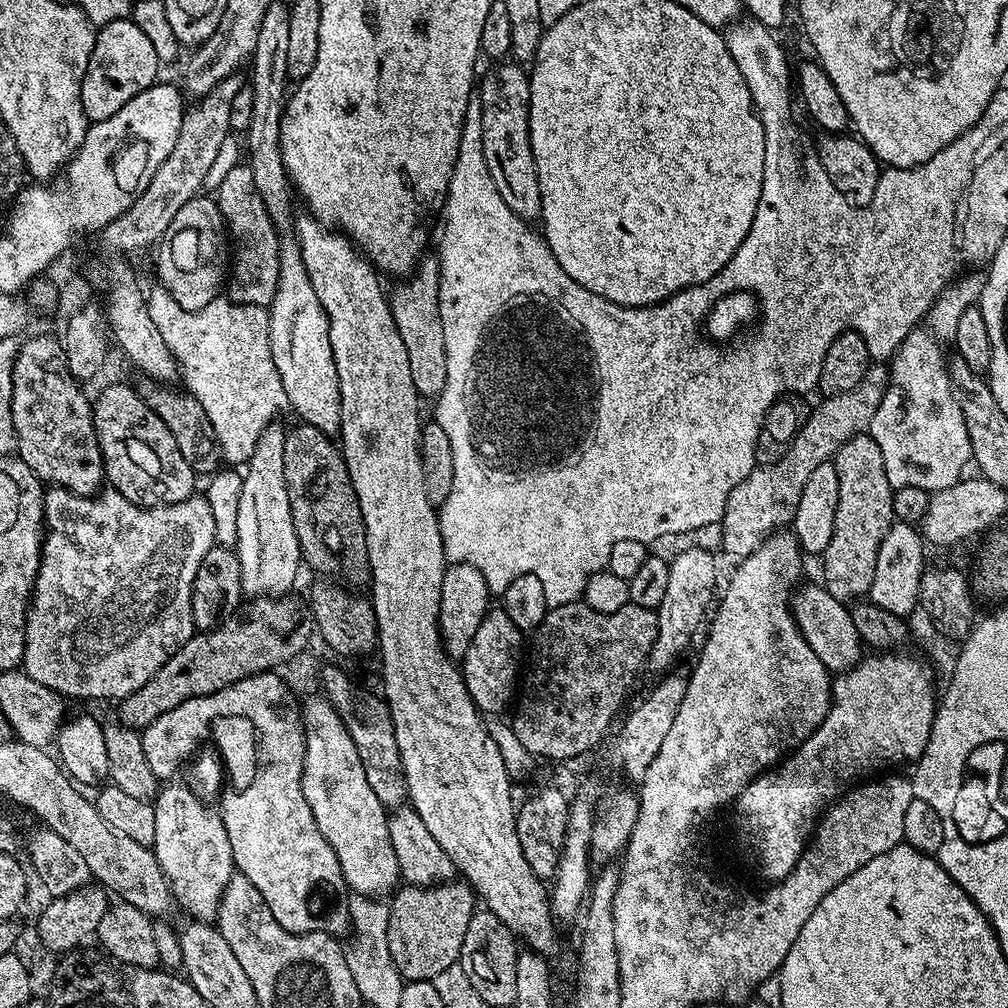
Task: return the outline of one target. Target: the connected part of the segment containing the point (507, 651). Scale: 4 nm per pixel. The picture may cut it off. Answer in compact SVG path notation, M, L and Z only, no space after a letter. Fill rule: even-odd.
M493 607L482 618L481 625L475 631L474 638L470 640L469 648L462 657L466 696L471 703L472 700L476 703L473 704L475 711L481 714L500 712L508 703L508 707L513 703L514 693L518 688L516 671L519 668L521 671L522 668L520 647L524 644L523 638L525 637L522 631L510 620L503 607Z

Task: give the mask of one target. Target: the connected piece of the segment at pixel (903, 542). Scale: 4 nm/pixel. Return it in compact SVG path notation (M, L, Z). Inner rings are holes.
M893 522L878 546L878 562L874 566L874 578L866 593L867 599L890 614L908 618L920 604L920 580L926 571L924 546L921 533L913 525Z

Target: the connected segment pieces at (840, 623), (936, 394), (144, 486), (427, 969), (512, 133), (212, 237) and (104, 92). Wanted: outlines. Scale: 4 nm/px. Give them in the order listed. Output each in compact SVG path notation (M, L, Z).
M819 583L791 595L790 611L797 628L806 638L818 660L826 665L830 672L847 671L861 657L862 638L851 618L849 607L841 600L834 598L827 587Z
M907 336L895 356L890 360L890 383L884 392L878 410L870 422L867 435L878 442L882 450L882 462L886 462L886 478L893 490L902 487L920 487L928 493L936 493L950 487L965 475L964 467L973 459L969 421L964 419L957 395L944 374L940 348L928 336Z
M131 383L112 384L102 389L100 397L95 397L92 417L107 483L131 504L139 508L162 508L165 504L181 504L197 491L198 474L186 462L174 434L155 407L146 403Z
M468 882L440 883L401 887L387 905L390 954L394 958L394 966L405 981L435 981L436 976L459 961L462 938L466 938L466 926L470 926L478 897Z
M512 62L501 63L497 68L500 69L493 76L478 84L482 110L482 154L509 212L524 222L535 221L540 215L540 187L534 166L534 150L530 146L530 78Z
M197 194L190 202L172 212L168 229L158 243L154 270L160 275L159 283L182 306L191 312L202 310L211 300L221 295L230 264L230 236L224 216L211 195Z
M130 18L103 25L96 33L94 50L90 54L88 69L80 87L80 101L85 116L89 121L95 122L118 114L118 110L122 110L122 106L126 106L130 98L142 94L142 90L157 83L159 76L156 75L160 71L160 59L158 54L154 54L154 46L151 45L150 38L146 38L142 26L138 26Z

